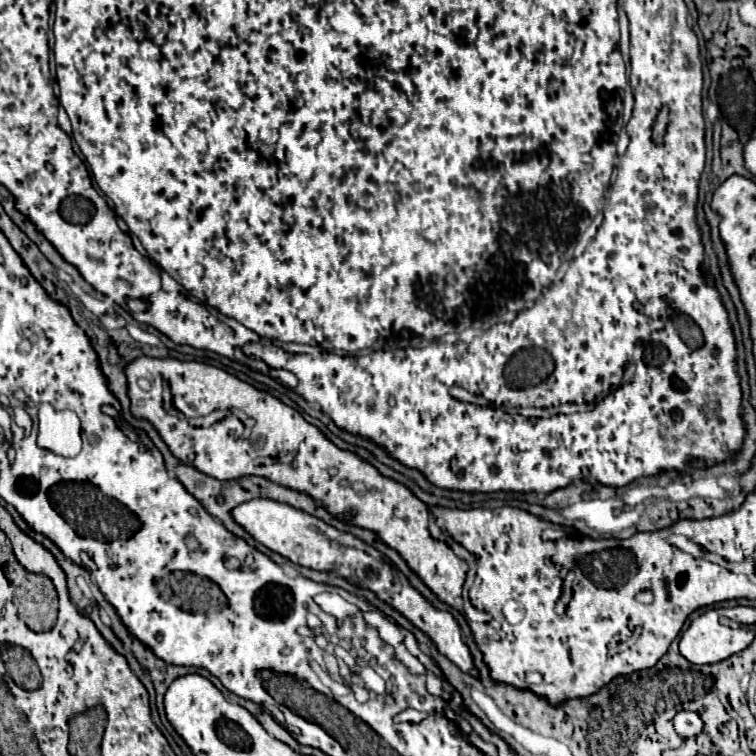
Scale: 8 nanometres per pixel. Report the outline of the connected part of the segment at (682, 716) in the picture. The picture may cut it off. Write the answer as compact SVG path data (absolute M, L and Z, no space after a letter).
M678 711L674 715L674 729L680 737L688 739L688 737L700 735L704 729L704 723L702 723L700 715L694 711Z

